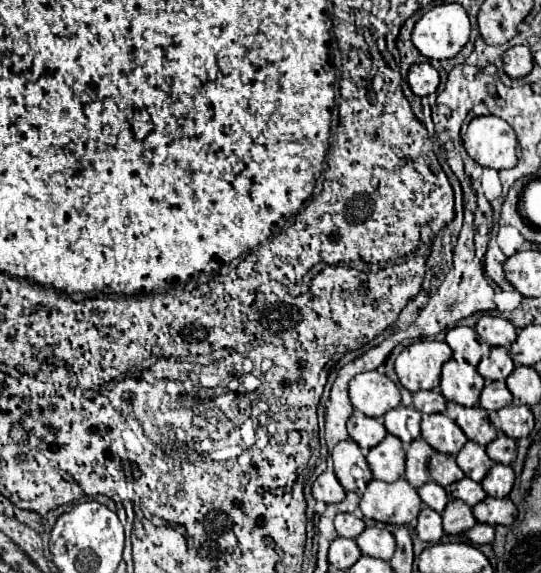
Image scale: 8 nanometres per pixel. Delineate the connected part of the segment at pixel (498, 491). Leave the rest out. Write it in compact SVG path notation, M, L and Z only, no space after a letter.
M496 463L482 479L482 487L490 497L508 497L514 485L514 471L510 465Z

